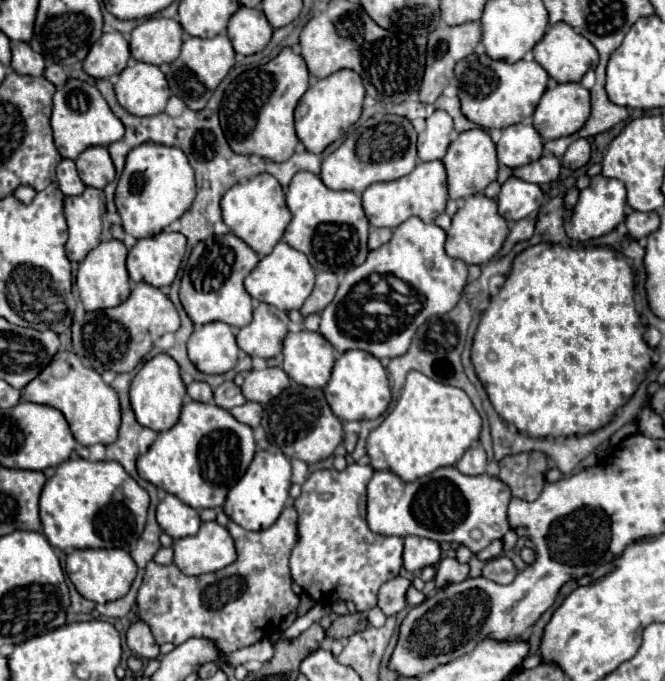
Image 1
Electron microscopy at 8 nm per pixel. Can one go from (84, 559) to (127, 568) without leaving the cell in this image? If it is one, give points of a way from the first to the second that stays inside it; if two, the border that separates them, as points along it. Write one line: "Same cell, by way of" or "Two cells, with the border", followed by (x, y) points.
Same cell, by way of (94, 556)

